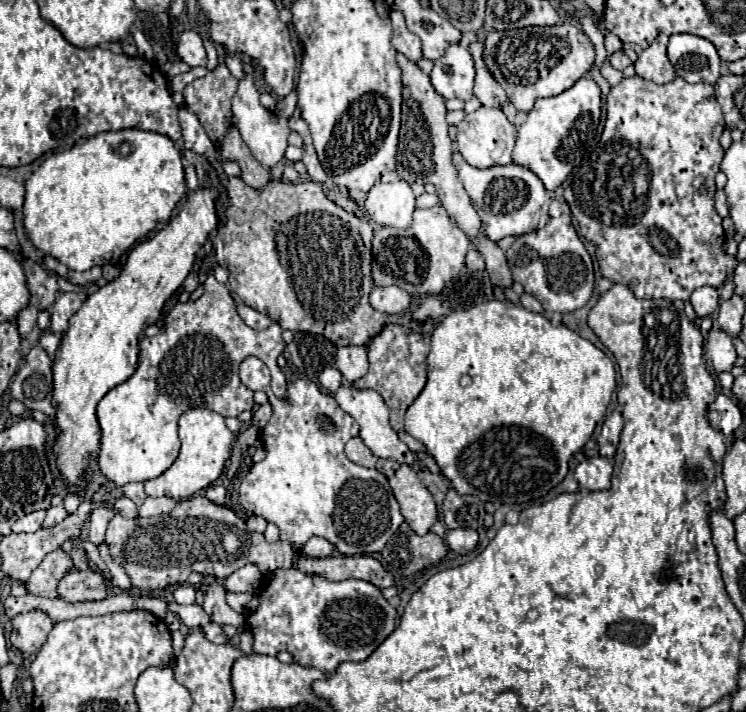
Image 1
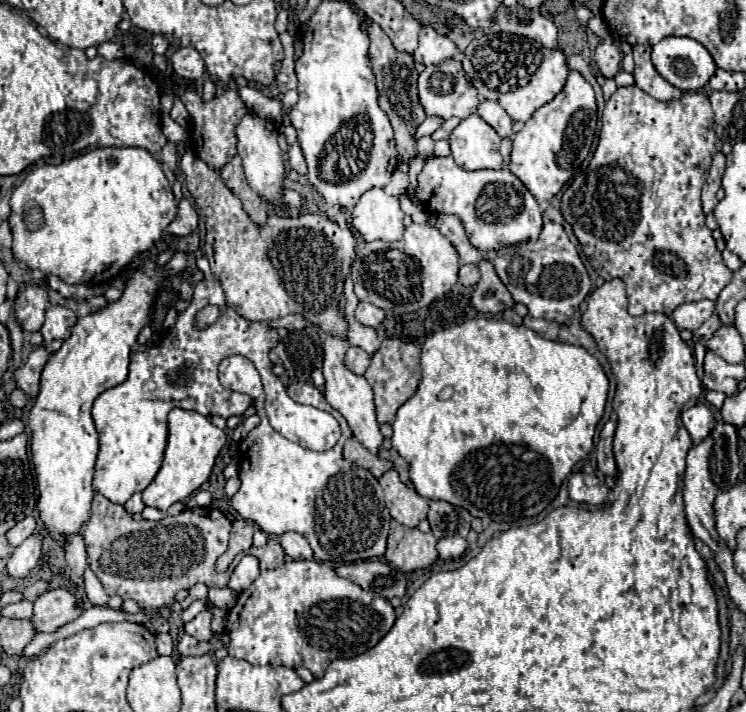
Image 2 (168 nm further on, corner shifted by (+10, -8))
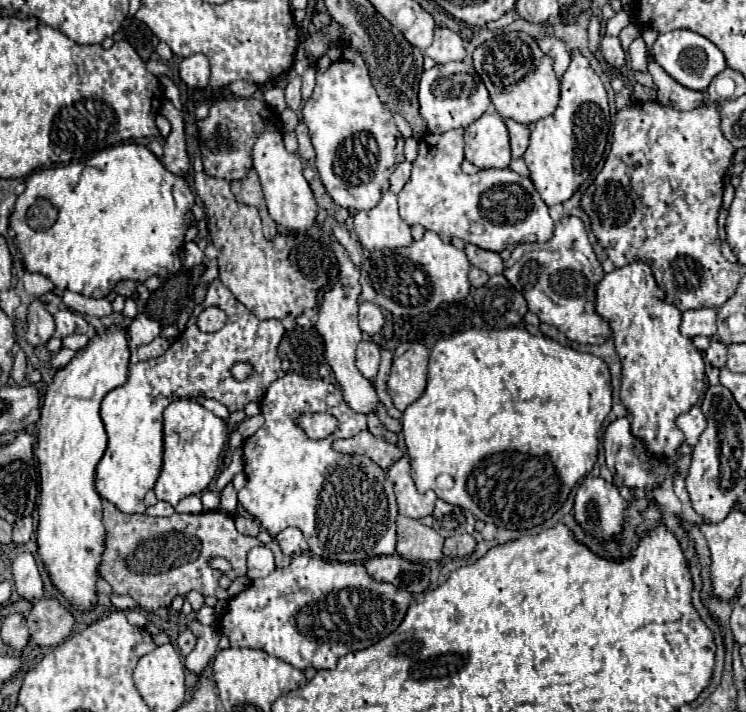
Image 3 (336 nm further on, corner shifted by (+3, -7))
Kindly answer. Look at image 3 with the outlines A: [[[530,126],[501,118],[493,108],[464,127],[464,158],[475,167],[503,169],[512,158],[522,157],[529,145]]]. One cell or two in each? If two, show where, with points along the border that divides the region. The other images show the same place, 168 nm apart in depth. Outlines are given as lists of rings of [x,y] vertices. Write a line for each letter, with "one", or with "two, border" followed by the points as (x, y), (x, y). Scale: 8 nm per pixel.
A: two, border (503, 118), (502, 121), (506, 127), (512, 157)

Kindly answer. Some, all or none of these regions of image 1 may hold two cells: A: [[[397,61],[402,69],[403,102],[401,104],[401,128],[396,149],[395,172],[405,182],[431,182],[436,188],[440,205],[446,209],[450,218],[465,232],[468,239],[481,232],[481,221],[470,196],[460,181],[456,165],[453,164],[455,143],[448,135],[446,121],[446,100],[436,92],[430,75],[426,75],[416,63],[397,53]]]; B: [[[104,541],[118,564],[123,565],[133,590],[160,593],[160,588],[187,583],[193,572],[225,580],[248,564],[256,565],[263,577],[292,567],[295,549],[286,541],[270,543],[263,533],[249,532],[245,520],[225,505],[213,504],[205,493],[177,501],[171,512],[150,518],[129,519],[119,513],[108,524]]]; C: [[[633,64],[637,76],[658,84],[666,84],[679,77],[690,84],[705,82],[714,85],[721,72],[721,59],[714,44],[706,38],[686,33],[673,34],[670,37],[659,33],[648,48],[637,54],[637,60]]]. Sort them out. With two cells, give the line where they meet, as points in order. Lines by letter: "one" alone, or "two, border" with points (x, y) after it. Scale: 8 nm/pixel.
A: one
B: one
C: two, border (669, 37), (666, 45), (666, 55), (677, 76)

